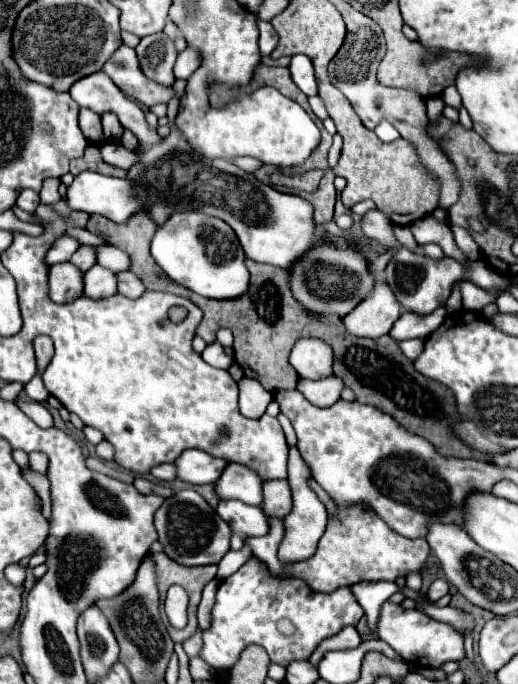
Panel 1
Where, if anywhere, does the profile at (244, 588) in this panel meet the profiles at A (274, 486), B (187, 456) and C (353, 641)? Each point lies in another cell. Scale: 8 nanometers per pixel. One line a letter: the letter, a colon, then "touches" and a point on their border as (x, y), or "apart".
A: apart
B: apart
C: touches (329, 637)

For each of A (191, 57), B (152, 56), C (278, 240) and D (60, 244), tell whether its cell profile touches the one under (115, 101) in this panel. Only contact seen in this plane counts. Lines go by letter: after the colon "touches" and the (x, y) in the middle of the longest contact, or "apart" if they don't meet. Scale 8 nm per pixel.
A: apart
B: apart
C: touches (153, 144)
D: apart

